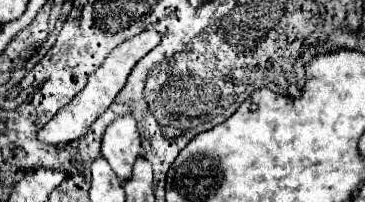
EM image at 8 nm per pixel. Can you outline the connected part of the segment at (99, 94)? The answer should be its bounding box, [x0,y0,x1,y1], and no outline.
[38,30,162,146]

